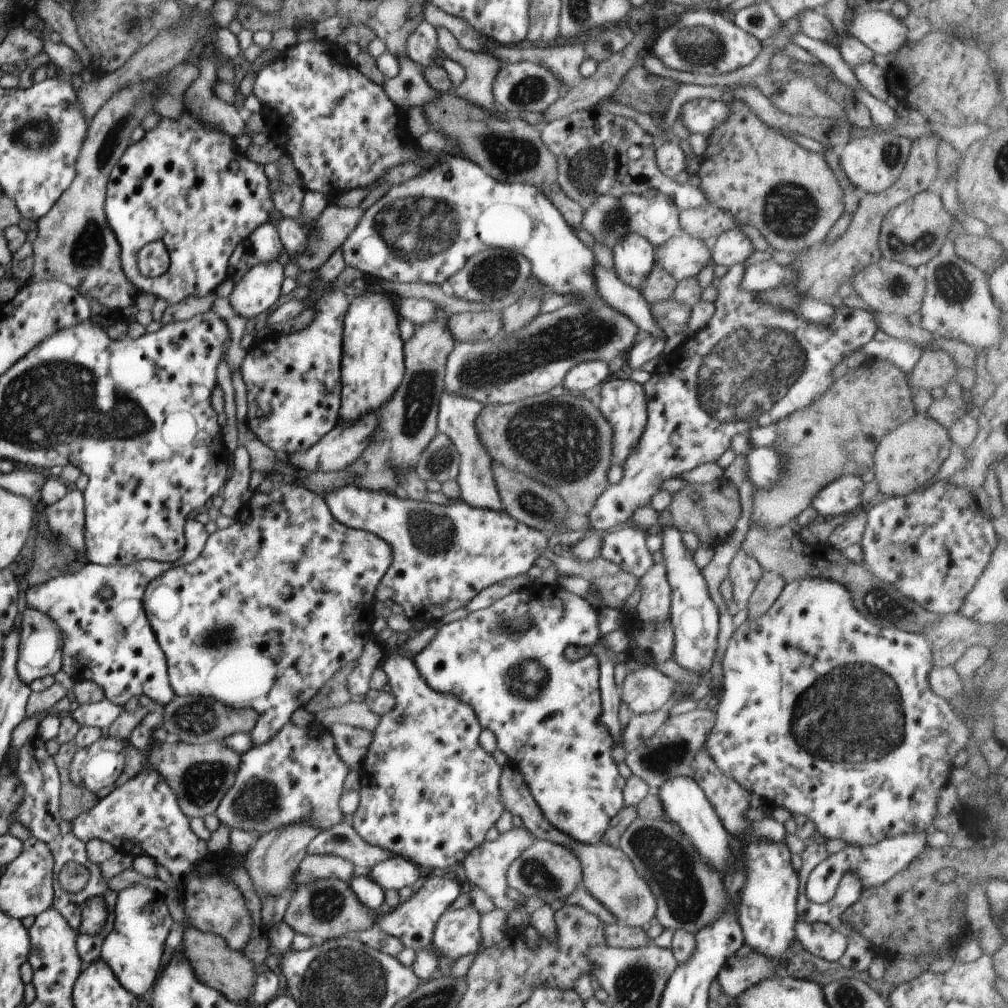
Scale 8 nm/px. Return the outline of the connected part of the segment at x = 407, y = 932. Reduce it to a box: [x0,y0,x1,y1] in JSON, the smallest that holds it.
[377,876,462,952]

